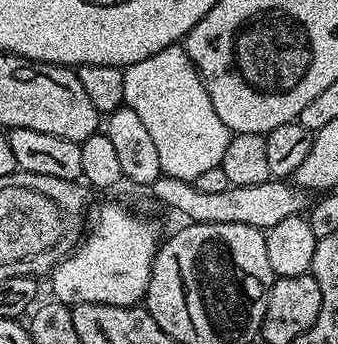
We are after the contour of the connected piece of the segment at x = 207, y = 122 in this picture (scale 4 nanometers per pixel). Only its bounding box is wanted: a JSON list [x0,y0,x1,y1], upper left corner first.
[123,43,231,182]

